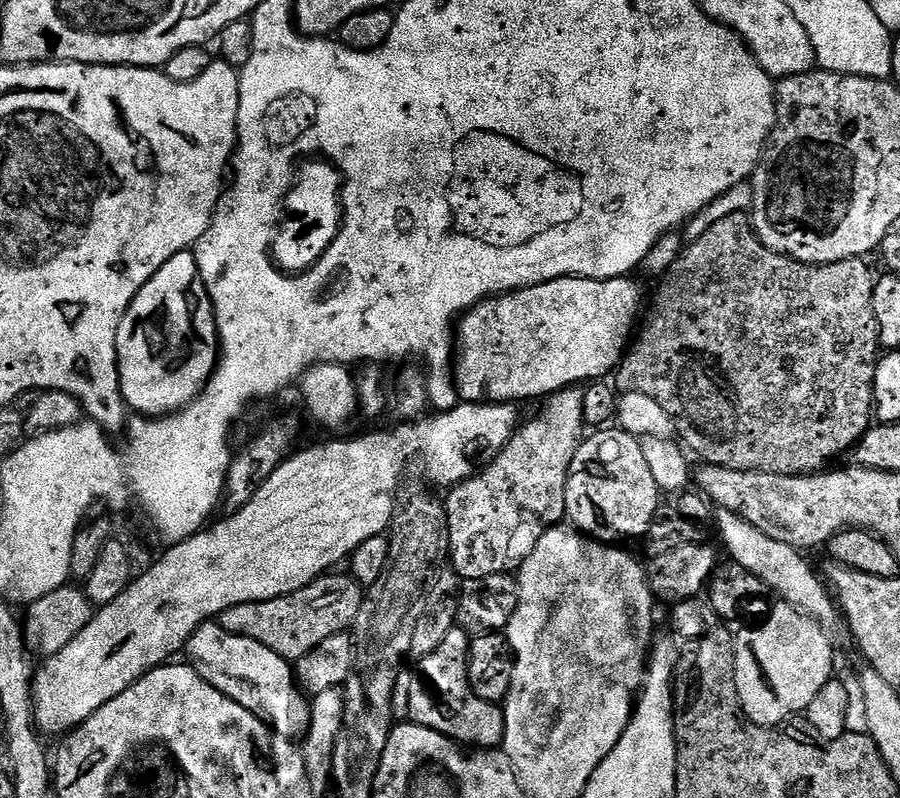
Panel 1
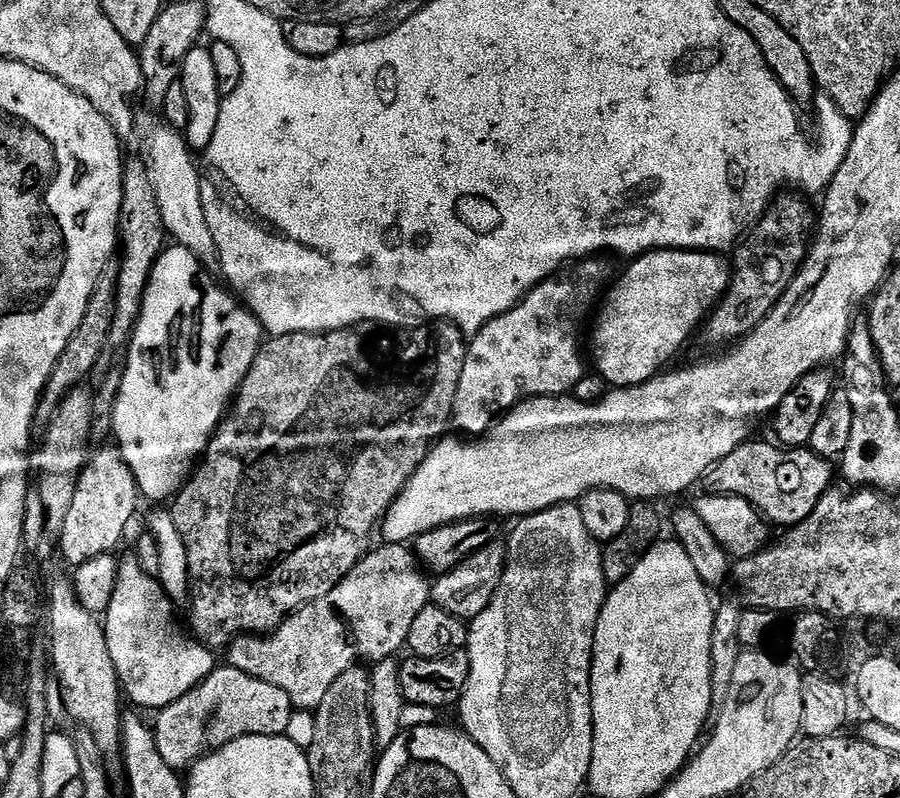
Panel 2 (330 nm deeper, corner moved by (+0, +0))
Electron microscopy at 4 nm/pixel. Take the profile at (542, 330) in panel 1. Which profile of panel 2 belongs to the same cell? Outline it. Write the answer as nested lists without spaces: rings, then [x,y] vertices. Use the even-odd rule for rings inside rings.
[[[662,248],[635,257],[629,263],[632,265],[621,274],[620,281],[607,289],[595,313],[597,316],[596,325],[592,328],[592,360],[596,363],[595,371],[598,375],[616,390],[627,390],[661,375],[662,370],[671,365],[668,363],[675,358],[676,351],[691,338],[692,331],[699,324],[701,327],[705,323],[710,310],[723,300],[728,291],[730,264],[724,258],[714,252],[682,248]]]

